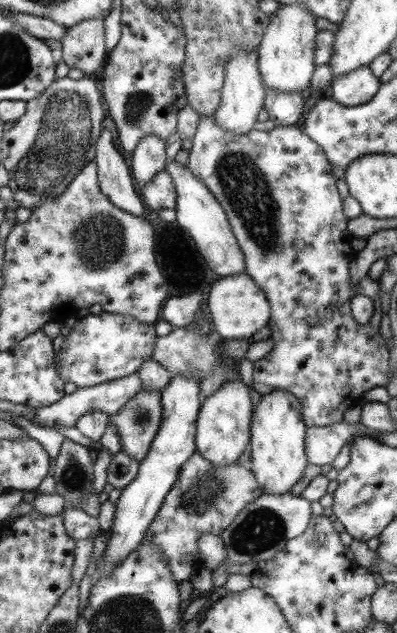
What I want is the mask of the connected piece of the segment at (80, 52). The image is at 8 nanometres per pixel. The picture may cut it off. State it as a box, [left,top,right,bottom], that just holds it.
[61,17,108,76]

